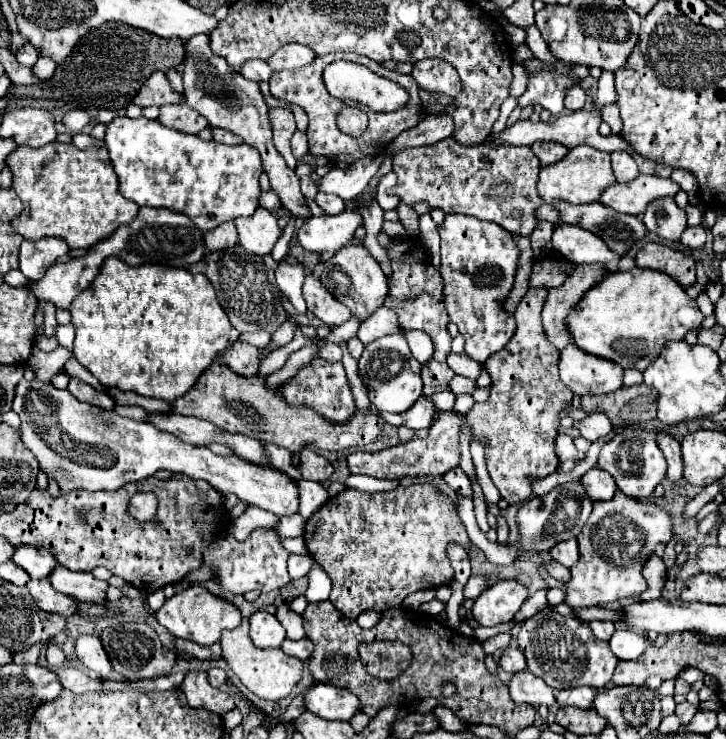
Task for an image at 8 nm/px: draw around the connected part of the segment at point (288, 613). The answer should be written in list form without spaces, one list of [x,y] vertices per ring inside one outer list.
[[[280,605],[280,607],[276,609],[276,619],[284,625],[284,629],[286,629],[286,633],[288,633],[288,639],[298,641],[298,639],[306,637],[304,627],[302,627],[302,617],[300,617],[298,613],[294,613],[288,605]]]

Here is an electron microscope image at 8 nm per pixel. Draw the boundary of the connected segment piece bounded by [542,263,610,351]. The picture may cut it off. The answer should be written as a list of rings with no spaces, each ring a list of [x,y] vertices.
[[[600,263],[590,265],[574,265],[570,273],[566,275],[566,281],[560,287],[552,287],[548,291],[544,309],[542,309],[542,325],[546,331],[546,337],[556,345],[556,349],[564,349],[570,341],[566,331],[566,313],[574,309],[574,305],[580,301],[580,297],[596,283],[600,283],[610,271],[604,269]]]

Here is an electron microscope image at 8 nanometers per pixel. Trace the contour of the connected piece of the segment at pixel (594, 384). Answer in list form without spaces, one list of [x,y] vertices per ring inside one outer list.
[[[568,345],[560,357],[560,379],[576,395],[600,395],[612,393],[622,387],[624,369],[612,365],[612,361],[600,361],[576,345]]]

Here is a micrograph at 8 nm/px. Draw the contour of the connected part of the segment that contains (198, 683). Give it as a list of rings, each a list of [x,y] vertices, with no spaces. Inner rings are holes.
[[[188,671],[182,683],[182,691],[188,699],[188,705],[192,705],[194,709],[206,709],[218,715],[226,715],[236,707],[234,699],[228,693],[214,689],[208,683],[206,671]]]

